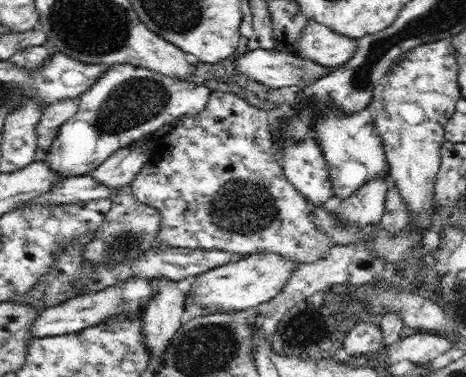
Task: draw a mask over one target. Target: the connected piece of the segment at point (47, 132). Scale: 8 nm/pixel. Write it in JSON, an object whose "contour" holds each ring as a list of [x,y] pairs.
{"contour":[[[63,99],[59,103],[47,106],[39,123],[37,123],[36,136],[39,149],[47,152],[53,139],[57,137],[59,128],[68,119],[77,114],[80,99]]]}

